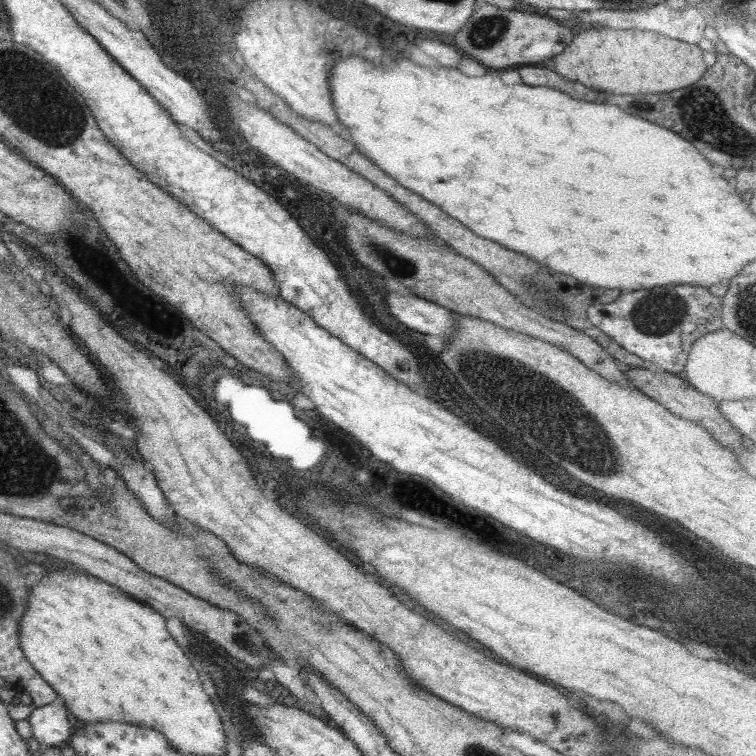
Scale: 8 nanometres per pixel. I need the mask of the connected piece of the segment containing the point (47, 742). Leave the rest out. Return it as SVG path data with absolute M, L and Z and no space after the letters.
M57 700L53 704L34 707L26 721L32 738L45 747L65 745L72 727L65 706L57 704Z

